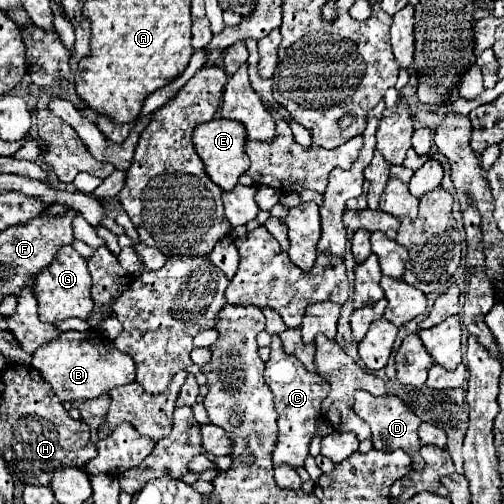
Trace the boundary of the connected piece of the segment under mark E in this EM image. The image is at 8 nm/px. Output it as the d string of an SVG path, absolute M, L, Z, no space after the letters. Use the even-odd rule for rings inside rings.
M212 119L208 123L202 123L194 129L192 135L192 143L196 153L200 155L200 159L204 161L206 173L210 175L210 179L222 187L222 191L230 191L234 189L234 185L238 183L238 177L242 173L248 171L248 155L244 153L244 145L246 145L246 133L244 133L244 125L240 125L238 121L230 121L230 119Z

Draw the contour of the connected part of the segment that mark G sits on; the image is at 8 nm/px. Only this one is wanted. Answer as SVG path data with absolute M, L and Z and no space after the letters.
M72 247L60 249L60 253L52 261L52 265L48 269L44 269L36 277L34 297L38 299L40 321L44 321L44 323L56 323L56 321L70 319L70 317L88 319L90 313L92 313L92 309L94 309L92 299L90 299L90 285L92 285L92 281L88 277L86 259L82 255L78 255Z

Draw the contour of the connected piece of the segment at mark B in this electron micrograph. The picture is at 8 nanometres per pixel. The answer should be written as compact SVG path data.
M88 329L88 331L66 331L50 345L40 347L33 354L32 367L40 372L46 382L52 385L54 393L62 401L76 401L76 399L92 399L100 397L120 385L132 383L136 379L134 361L130 355L118 351L110 339L102 333Z

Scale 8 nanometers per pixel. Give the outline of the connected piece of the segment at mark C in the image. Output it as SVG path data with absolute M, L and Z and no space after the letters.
M272 335L270 343L270 359L264 369L264 381L268 383L270 391L274 393L274 407L278 411L278 441L272 453L274 465L290 465L298 469L304 465L308 457L308 445L316 431L316 421L320 415L320 403L328 395L328 381L318 373L308 373L304 365L300 365L298 357L292 357L282 351L280 335Z

